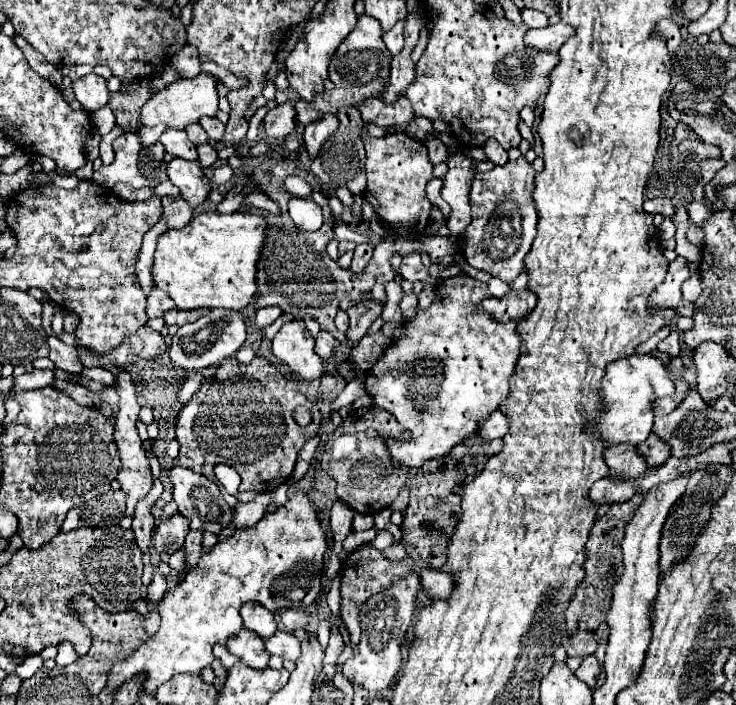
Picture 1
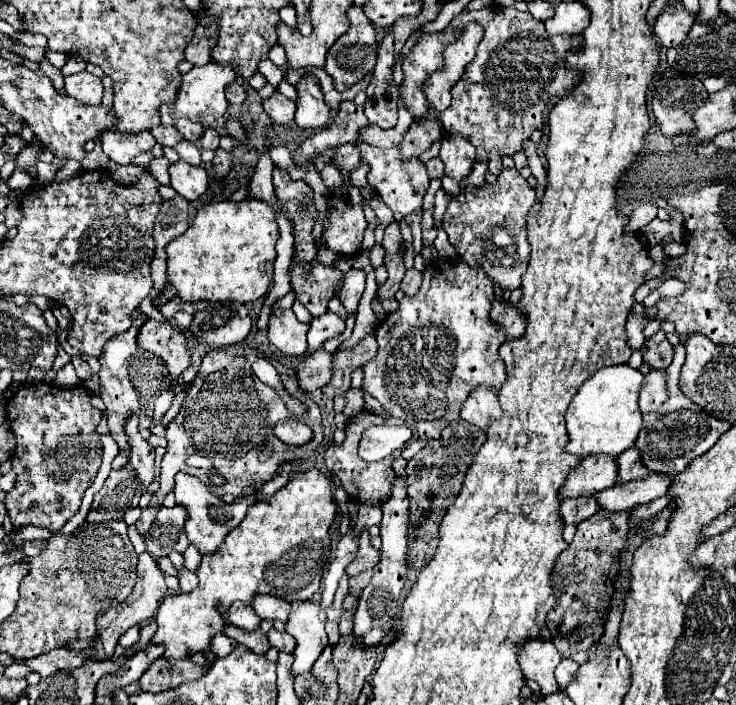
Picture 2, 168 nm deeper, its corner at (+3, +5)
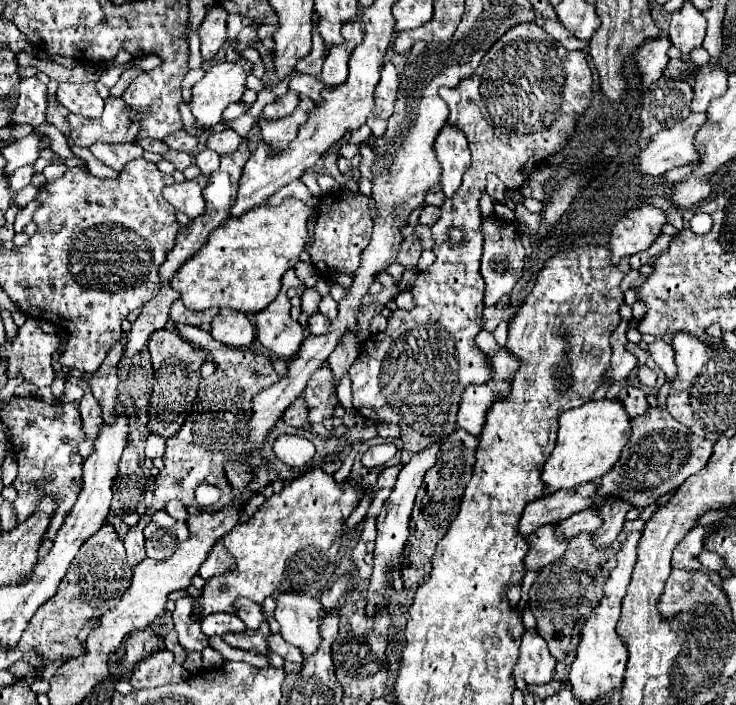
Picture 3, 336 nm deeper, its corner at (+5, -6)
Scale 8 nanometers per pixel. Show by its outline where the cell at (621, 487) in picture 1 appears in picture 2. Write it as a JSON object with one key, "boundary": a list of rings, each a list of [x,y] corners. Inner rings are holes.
{"boundary":[[[577,497],[561,501],[561,521],[565,525],[577,525],[597,513],[597,503],[593,497]]]}

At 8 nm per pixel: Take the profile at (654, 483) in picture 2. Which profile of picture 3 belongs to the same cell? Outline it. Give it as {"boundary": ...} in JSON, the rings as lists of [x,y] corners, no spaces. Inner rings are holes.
{"boundary":[[[587,508],[563,520],[557,526],[557,530],[559,534],[565,534],[565,536],[577,536],[579,532],[595,532],[601,528],[601,524],[603,524],[603,518],[599,516],[599,512],[595,508]]]}

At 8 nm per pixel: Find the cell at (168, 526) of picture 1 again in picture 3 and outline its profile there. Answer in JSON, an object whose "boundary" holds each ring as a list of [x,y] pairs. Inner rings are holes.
{"boundary":[[[167,510],[153,514],[151,522],[145,526],[145,548],[147,558],[165,560],[175,554],[181,542],[189,536],[187,524],[175,520]]]}

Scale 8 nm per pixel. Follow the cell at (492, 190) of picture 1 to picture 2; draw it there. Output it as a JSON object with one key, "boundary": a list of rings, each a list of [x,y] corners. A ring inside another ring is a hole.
{"boundary":[[[503,169],[495,185],[465,189],[463,213],[445,213],[443,229],[449,235],[449,243],[457,255],[471,267],[483,267],[485,273],[503,289],[513,291],[521,285],[521,275],[529,265],[531,247],[527,241],[527,213],[535,203],[535,189],[529,187],[517,169]]]}

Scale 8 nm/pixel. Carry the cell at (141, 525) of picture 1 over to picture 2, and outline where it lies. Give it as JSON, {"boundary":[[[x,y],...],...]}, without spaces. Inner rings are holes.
{"boundary":[[[129,415],[125,423],[125,435],[129,443],[129,463],[135,465],[135,471],[139,479],[143,481],[143,491],[147,491],[149,483],[153,481],[153,473],[155,473],[155,467],[153,467],[155,449],[141,437],[137,425],[139,425],[139,417]]]}

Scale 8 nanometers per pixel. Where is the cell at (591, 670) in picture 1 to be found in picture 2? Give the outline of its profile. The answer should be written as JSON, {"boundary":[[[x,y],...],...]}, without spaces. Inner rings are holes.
{"boundary":[[[563,659],[563,661],[557,665],[555,677],[557,677],[557,683],[561,685],[561,689],[565,689],[565,687],[573,681],[573,677],[577,675],[577,669],[579,669],[579,663],[575,663],[575,661],[571,661],[571,659]]]}

